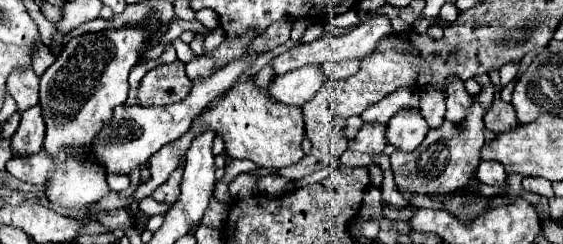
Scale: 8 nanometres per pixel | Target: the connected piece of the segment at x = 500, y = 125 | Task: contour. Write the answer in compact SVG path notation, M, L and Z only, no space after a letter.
M494 99L492 107L484 115L484 125L486 125L486 129L490 129L496 135L514 129L518 125L514 107L510 103L504 103L502 99Z

